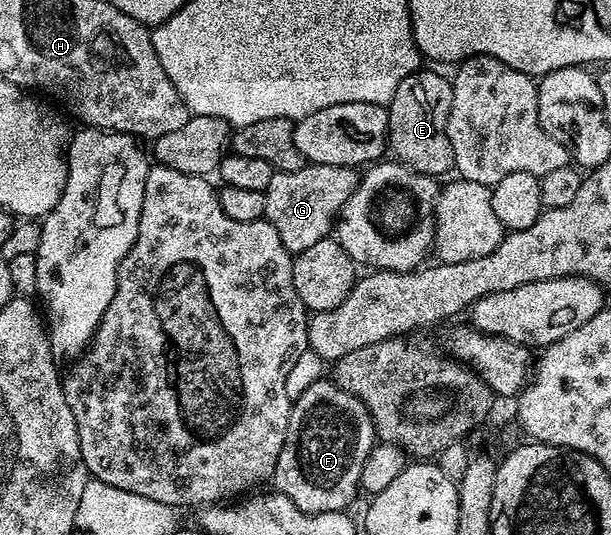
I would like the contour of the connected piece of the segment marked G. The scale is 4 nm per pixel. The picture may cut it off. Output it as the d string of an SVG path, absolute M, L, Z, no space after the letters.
M305 163L301 171L276 171L265 193L265 219L277 227L281 243L292 254L306 251L313 243L332 236L343 204L359 186L360 174L349 165L312 165Z

